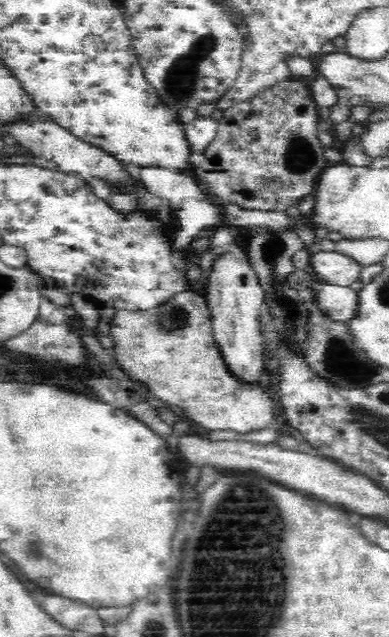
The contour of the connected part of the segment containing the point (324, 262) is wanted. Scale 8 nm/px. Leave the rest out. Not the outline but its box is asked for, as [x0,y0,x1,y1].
[310,252,363,287]

